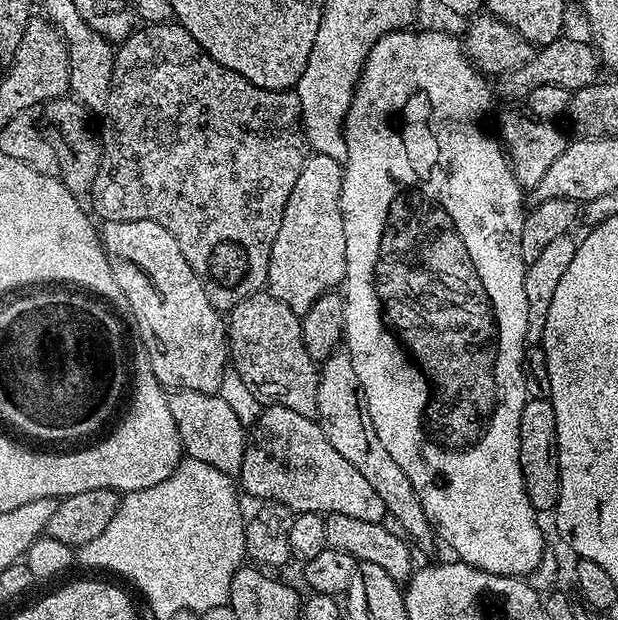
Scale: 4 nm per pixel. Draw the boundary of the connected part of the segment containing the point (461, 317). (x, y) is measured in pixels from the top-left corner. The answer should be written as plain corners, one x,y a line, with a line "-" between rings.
401,29
401,30
399,30
399,31
391,31
391,32
390,32
390,33
386,33
386,34
385,34
385,35
383,35
383,36
382,36
382,37
381,37
381,38
380,38
380,39
379,39
379,40
378,40
378,42
376,42
376,43
375,43
375,44
374,44
374,46
372,46
372,48
371,48
371,49
370,49
370,50
368,50
368,56
367,56
367,57
366,57
366,61
365,61
365,62
364,62
364,68
363,68
363,69
362,69
362,73
361,73
361,74
360,74
360,81
359,81
359,83
357,83
357,84
356,84
356,92
355,92
355,93
354,93
354,97
353,97
353,98
352,98
352,100
351,100
351,101
350,101
350,109
349,109
349,110
348,110
348,112
347,112
347,113
346,113
346,117
345,117
345,118
344,118
344,140
345,140
345,141
346,141
346,145
347,145
347,146
348,146
348,157
347,157
347,159
345,159
345,160
343,160
343,163
342,163
342,166
343,166
343,168
344,168
344,180
343,180
343,181
342,181
342,193
341,193
341,194
340,194
340,208
341,208
341,209
342,209
342,213
343,213
343,214
344,214
344,228
345,228
345,229
346,229
346,273
345,273
345,274
344,274
344,282
343,282
343,284
342,284
342,294
343,294
343,297
344,297
344,337
343,337
343,342
344,342
344,343
345,343
345,344
346,344
346,350
347,350
347,352
348,352
348,356
350,356
350,357
351,357
351,359
352,359
352,360
353,360
353,361
354,361
354,369
355,369
355,370
356,370
356,371
357,371
357,373
358,373
358,381
362,381
362,389
363,389
363,390
364,390
364,392
365,392
365,393
366,393
366,405
367,405
367,406
368,406
368,408
369,408
369,409
370,409
370,421
374,421
374,433
378,433
378,441
382,441
382,446
383,446
383,447
385,447
385,449
386,449
386,453
390,453
390,457
394,457
394,462
395,462
395,463
397,463
397,464
398,464
398,469
402,469
402,473
406,473
406,477
410,477
410,485
414,485
414,493
418,493
418,501
422,501
422,509
423,509
423,510
424,510
424,512
425,512
425,513
426,513
426,517
427,517
427,518
428,518
428,519
429,519
429,520
430,520
430,522
431,522
431,523
432,523
432,525
433,525
433,528
434,528
434,531
435,531
435,534
436,534
436,535
437,535
437,536
438,536
438,539
439,539
439,542
440,542
440,539
441,539
441,541
442,541
442,542
444,542
444,543
445,543
445,545
446,545
446,546
448,546
448,547
449,547
449,549
450,549
450,550
452,550
452,551
453,551
453,553
454,553
454,554
452,554
452,555
453,555
453,556
455,556
455,558
456,558
456,559
457,559
457,560
459,560
459,561
461,561
461,562
462,562
462,563
468,563
468,564
469,564
469,565
471,565
471,566
474,566
474,567
476,567
476,568
478,568
478,569
479,569
479,570
484,570
484,571
485,571
485,572
486,572
486,573
492,573
492,574
498,574
498,575
509,575
509,576
519,576
519,577
528,577
528,576
530,576
530,575
531,575
531,574
532,574
532,571
533,571
533,570
534,570
534,569
535,569
535,567
536,567
536,566
538,566
538,565
539,565
539,561
540,561
540,558
541,558
541,556
542,556
542,555
543,555
543,553
544,553
544,551
545,551
545,550
546,550
546,544
544,544
544,535
543,535
543,533
542,533
542,532
540,532
540,523
539,523
539,521
538,521
538,520
536,520
536,518
538,518
538,512
537,512
537,511
536,511
536,510
535,510
535,508
533,508
533,507
532,507
532,505
531,505
531,503
530,503
530,499
529,499
529,497
527,497
527,493
526,493
526,489
525,489
525,488
524,488
524,479
523,479
523,473
522,473
522,469
521,469
521,468
520,468
520,467
519,467
519,419
520,419
520,418
521,418
521,417
522,417
522,409
523,409
523,407
524,407
524,403
525,403
525,402
527,402
527,401
528,401
528,400
529,400
529,397
528,397
528,394
527,394
527,393
526,393
526,385
525,385
525,384
524,384
524,348
525,348
525,346
526,346
526,325
527,325
527,324
528,324
528,310
527,310
527,309
526,309
526,285
525,285
525,284
524,284
524,268
525,268
525,266
526,266
526,264
525,264
525,262
524,262
524,259
523,259
523,257
522,257
522,256
520,256
520,254
521,254
521,253
522,253
522,225
523,225
523,224
524,224
524,217
525,217
525,214
526,214
526,206
525,206
525,207
524,207
524,195
525,195
525,192
524,192
524,191
523,191
523,190
522,190
522,188
521,188
521,186
520,186
520,183
519,183
519,182
518,182
518,180
517,180
517,179
516,179
516,178
515,178
515,177
514,177
514,173
513,173
513,172
512,172
512,164
511,164
511,163
509,163
509,161
508,161
508,156
507,156
507,155
505,155
505,154
504,154
504,148
503,148
503,146
502,146
502,144
501,144
501,142
500,142
500,140
499,140
499,138
497,138
497,136
496,136
496,135
495,135
495,134
492,134
492,135
487,135
487,133
486,133
486,132
484,132
484,131
483,131
483,129
482,129
482,128
480,128
480,123
479,123
479,119
480,119
480,118
482,118
482,117
483,117
483,115
484,115
484,114
486,114
486,113
487,113
487,111
488,111
488,110
490,110
490,109
491,109
491,107
492,107
492,91
493,91
493,95
494,95
494,87
493,87
493,84
492,84
492,87
491,87
491,85
490,85
490,84
488,84
488,83
491,83
491,82
489,82
489,80
488,80
488,79
487,79
487,78
486,78
486,76
485,76
485,74
484,74
484,72
482,72
482,71
480,71
480,70
479,70
479,69
478,69
478,68
477,68
477,67
474,67
474,66
472,66
472,62
471,62
471,61
469,61
469,59
468,59
468,56
467,56
467,55
465,55
465,54
464,54
464,52
463,52
463,50
462,50
462,43
461,43
461,40
460,40
460,39
459,39
459,38
457,38
457,36
456,36
456,39
455,39
455,37
454,37
454,36
452,36
452,35
447,35
447,33
446,33
446,32
444,32
444,31
412,31
412,30
413,30
413,29

